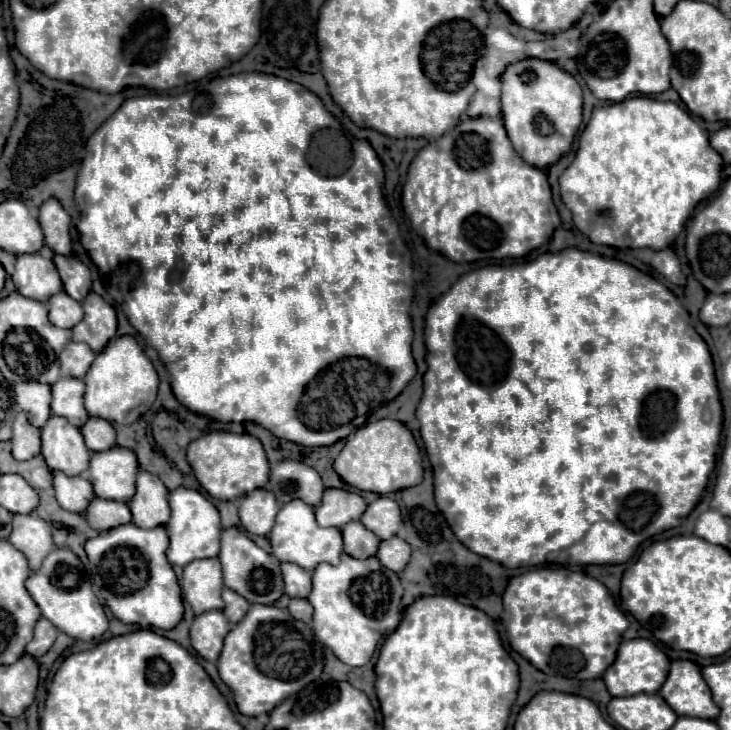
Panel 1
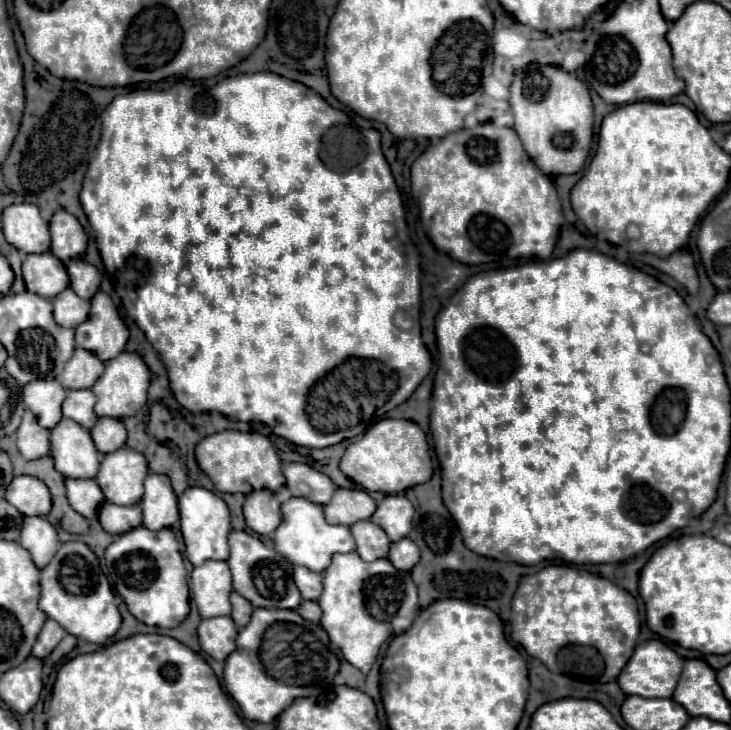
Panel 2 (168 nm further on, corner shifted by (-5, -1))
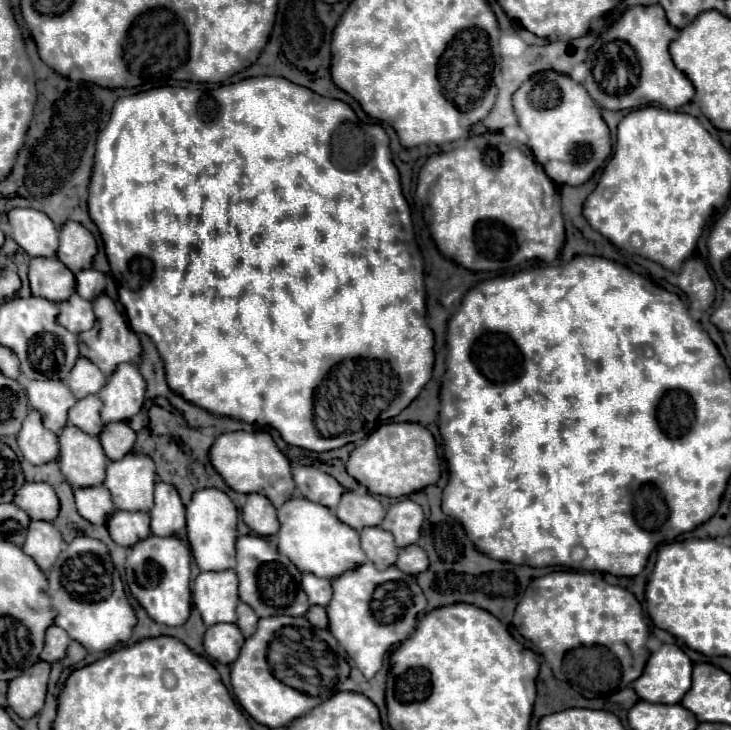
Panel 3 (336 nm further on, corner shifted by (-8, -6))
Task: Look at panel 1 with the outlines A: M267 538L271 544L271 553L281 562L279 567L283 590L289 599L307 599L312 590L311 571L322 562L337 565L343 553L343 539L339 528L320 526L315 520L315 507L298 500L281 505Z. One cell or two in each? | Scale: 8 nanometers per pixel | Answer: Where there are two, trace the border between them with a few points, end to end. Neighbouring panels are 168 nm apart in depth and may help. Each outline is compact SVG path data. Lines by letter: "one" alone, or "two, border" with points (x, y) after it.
A: two, border (281, 562), (290, 561), (310, 571)

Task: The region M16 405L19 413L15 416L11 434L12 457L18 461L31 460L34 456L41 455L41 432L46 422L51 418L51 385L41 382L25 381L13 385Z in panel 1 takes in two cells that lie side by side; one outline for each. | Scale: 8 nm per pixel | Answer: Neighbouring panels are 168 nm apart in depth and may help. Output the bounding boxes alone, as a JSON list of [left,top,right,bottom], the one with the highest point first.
[[13,381,51,428],[10,411,41,461]]

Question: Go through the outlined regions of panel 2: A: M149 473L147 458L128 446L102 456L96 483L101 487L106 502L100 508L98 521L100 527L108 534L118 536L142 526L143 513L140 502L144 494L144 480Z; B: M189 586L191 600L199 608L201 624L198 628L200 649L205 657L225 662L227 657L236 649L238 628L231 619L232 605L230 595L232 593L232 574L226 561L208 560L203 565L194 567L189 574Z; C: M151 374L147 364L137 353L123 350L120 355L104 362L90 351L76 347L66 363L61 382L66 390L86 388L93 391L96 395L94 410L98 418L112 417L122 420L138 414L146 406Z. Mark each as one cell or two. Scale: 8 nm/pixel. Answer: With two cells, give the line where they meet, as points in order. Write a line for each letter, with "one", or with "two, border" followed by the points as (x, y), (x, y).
A: two, border (106, 502), (121, 505), (139, 504)
B: two, border (229, 616), (211, 615), (208, 618), (202, 619)
C: two, border (104, 362), (102, 373), (89, 388)

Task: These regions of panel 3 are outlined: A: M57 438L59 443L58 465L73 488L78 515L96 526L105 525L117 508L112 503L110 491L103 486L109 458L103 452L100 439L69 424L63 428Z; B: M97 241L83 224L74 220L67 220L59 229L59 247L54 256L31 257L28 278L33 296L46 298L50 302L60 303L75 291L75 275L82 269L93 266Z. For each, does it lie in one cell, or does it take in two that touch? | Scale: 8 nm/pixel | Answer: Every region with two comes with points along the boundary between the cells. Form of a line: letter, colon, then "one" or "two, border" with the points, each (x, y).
A: two, border (102, 485), (80, 486), (73, 489)
B: two, border (54, 255), (65, 265), (74, 275)

